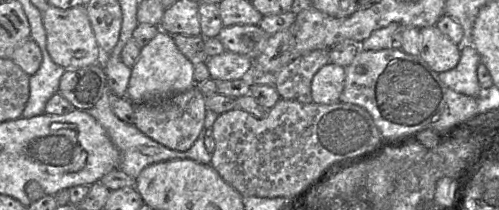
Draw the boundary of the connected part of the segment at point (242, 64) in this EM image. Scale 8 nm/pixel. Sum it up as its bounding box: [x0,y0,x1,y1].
[205,51,254,80]

